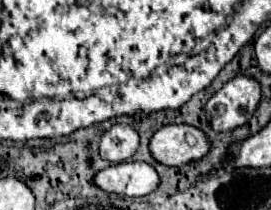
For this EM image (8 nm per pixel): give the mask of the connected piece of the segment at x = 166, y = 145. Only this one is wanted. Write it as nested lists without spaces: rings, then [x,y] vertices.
[[[163,125],[149,141],[153,159],[161,165],[179,167],[201,159],[209,149],[205,135],[191,125]]]

